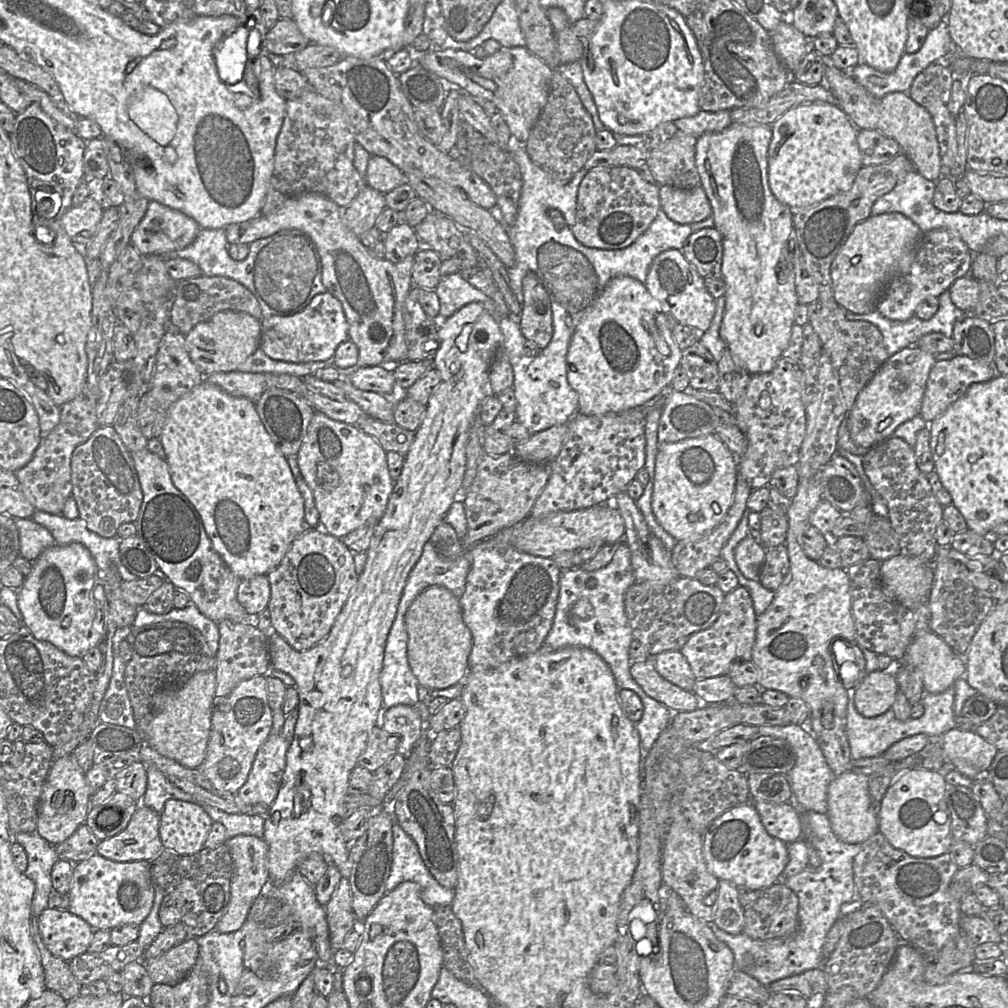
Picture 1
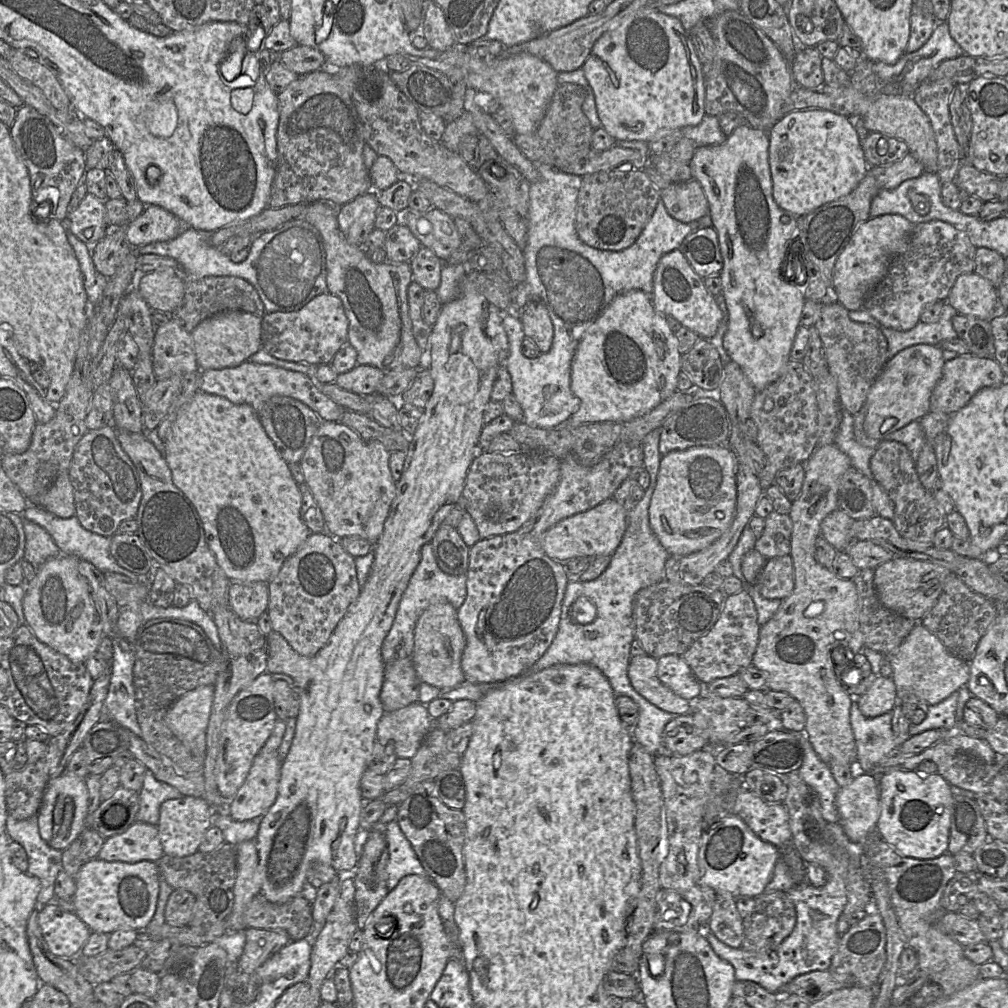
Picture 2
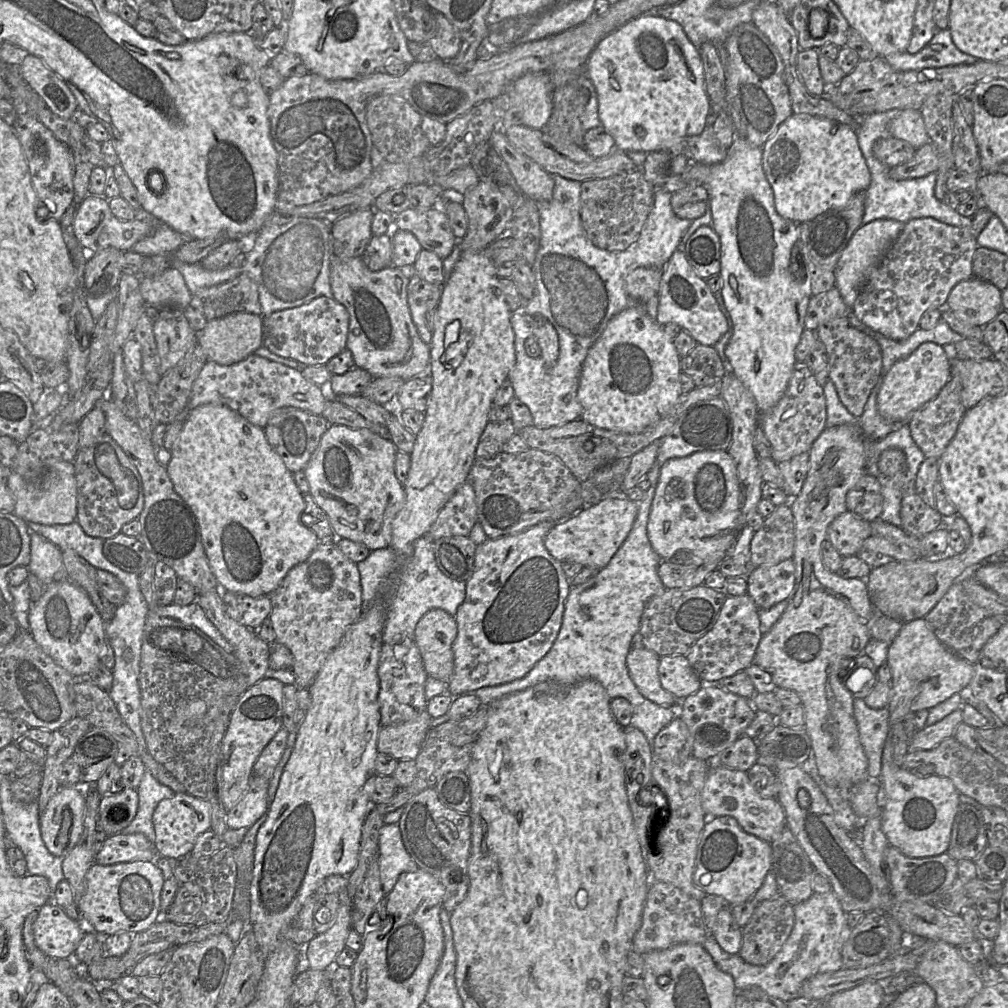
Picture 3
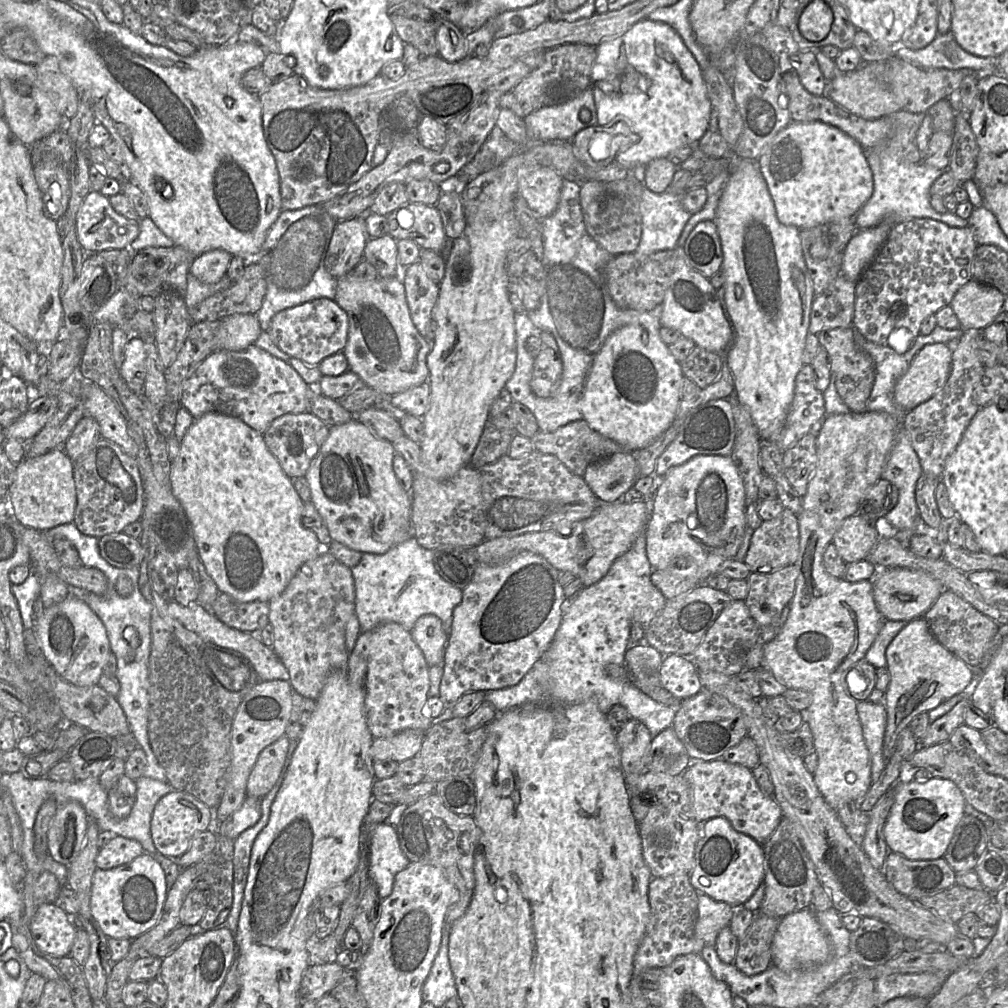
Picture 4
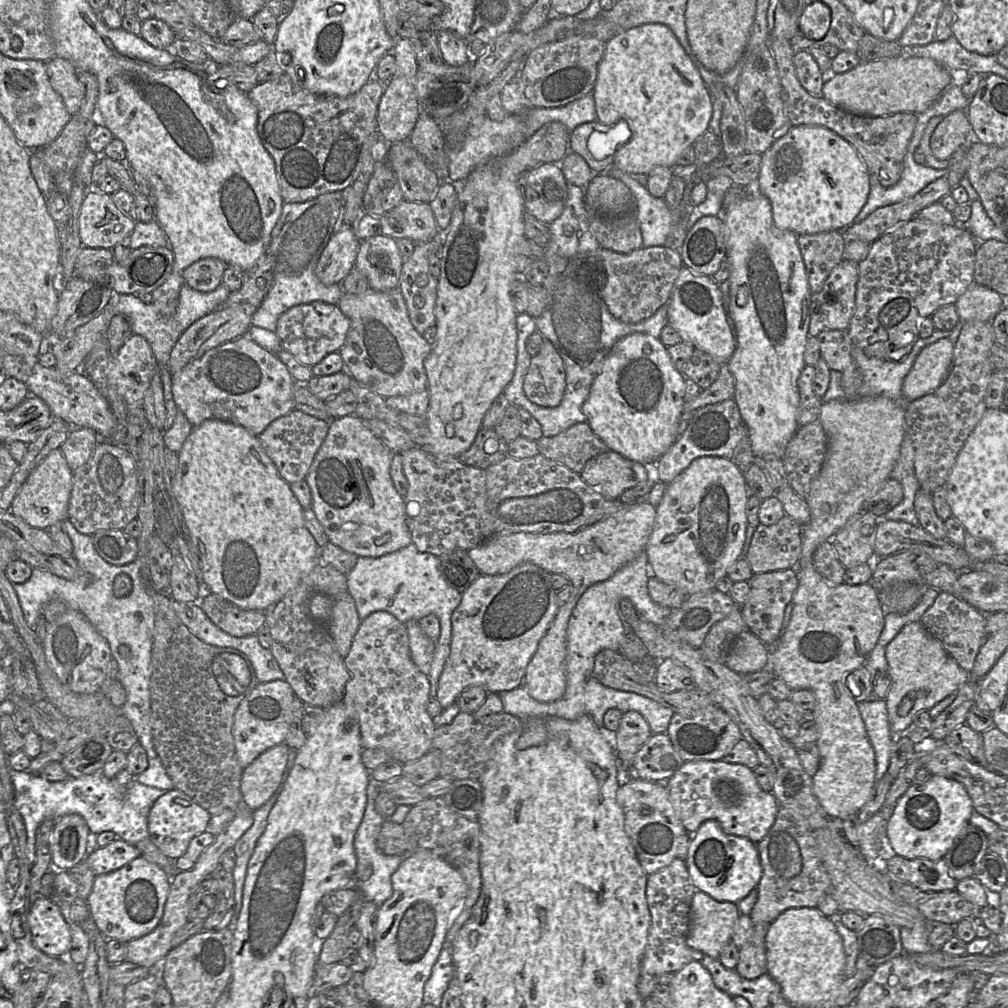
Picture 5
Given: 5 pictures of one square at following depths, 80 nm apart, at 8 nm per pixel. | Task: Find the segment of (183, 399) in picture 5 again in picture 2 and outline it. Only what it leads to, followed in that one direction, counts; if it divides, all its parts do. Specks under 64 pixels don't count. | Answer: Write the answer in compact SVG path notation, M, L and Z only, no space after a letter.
M245 361L234 368L202 371L199 391L224 397L233 404L248 404L257 413L273 396L290 397L304 403L322 421L340 422L342 413L345 410L326 396L320 390L319 384L311 376L278 366L257 364L251 361Z

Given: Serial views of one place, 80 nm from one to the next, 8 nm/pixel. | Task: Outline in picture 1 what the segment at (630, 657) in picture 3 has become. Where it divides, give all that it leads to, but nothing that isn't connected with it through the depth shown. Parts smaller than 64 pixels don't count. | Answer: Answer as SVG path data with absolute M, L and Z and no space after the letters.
M653 658L632 662L630 673L648 696L668 707L673 713L691 712L703 704L692 691L686 691L660 676Z

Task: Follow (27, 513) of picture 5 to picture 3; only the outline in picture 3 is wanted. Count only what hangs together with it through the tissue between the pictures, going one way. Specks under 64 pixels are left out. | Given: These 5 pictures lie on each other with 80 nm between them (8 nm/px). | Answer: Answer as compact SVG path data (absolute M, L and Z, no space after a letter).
M50 458L39 480L28 482L16 472L11 472L7 486L15 499L13 513L25 522L43 525L70 524L76 521L77 487L72 462Z

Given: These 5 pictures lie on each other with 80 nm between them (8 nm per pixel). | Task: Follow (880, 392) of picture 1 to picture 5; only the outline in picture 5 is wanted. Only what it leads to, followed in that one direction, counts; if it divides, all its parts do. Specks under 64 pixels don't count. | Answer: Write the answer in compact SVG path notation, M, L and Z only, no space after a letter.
M942 338L925 346L914 360L902 383L902 395L911 402L937 389L947 377L954 345Z

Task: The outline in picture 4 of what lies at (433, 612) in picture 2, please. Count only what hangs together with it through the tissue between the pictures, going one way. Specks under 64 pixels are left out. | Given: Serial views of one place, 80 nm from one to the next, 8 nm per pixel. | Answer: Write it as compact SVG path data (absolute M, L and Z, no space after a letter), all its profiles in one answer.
M433 615L421 616L411 629L411 635L422 651L428 666L444 666L444 652L448 634L444 631L441 620Z

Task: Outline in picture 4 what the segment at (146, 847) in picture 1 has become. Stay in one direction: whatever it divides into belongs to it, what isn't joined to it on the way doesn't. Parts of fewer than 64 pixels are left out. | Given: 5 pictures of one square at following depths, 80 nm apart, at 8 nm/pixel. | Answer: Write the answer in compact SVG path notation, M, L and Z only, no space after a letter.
M117 835L99 849L95 865L98 869L109 870L129 863L144 853L146 852L138 841Z

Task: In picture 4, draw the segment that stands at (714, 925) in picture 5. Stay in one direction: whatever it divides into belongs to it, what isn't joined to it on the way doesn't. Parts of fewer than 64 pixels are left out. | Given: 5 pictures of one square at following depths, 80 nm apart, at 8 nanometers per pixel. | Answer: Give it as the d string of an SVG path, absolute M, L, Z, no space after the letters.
M698 893L698 916L695 924L695 937L705 945L714 946L716 938L726 926L729 926L734 907L728 903L716 901L706 894Z

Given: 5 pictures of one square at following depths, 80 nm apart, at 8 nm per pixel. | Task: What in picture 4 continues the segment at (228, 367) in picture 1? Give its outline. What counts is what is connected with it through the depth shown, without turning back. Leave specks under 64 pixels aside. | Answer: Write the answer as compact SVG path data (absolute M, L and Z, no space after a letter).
M233 314L219 320L217 350L241 351L255 344L262 332L252 314Z

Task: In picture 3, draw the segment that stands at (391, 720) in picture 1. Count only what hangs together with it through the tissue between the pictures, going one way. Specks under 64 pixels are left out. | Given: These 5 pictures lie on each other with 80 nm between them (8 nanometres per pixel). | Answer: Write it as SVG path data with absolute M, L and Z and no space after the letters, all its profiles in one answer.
M424 711L413 720L382 726L377 751L391 755L398 762L415 760L431 728L430 715Z

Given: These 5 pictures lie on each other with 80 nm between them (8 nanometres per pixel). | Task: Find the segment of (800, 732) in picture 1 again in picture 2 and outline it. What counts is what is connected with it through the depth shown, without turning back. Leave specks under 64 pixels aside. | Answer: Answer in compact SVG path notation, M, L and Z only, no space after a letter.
M805 733L802 735L802 747L803 760L797 773L808 786L818 793L823 818L827 822L839 823L835 800L840 787L834 780L829 766L820 759Z

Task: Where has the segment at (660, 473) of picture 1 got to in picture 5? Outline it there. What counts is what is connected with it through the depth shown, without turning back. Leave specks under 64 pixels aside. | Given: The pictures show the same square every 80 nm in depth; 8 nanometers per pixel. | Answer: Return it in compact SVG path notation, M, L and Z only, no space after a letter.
M702 456L671 483L656 507L656 518L646 554L654 576L676 585L687 595L716 589L717 582L742 557L748 526L746 505L750 492L732 459Z

